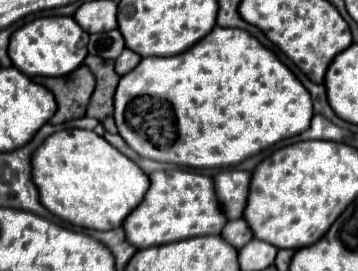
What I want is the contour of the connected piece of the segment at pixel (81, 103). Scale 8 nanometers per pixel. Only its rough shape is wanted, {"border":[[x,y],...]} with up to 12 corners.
{"border":[[79,67],[67,79],[35,79],[51,89],[61,125],[85,117],[95,77]]}

